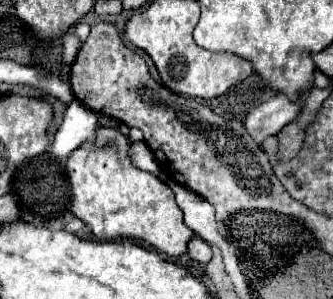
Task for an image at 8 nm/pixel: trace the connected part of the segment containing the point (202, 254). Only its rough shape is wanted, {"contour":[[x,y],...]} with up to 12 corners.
{"contour":[[202,238],[190,240],[188,256],[208,264],[212,248]]}

